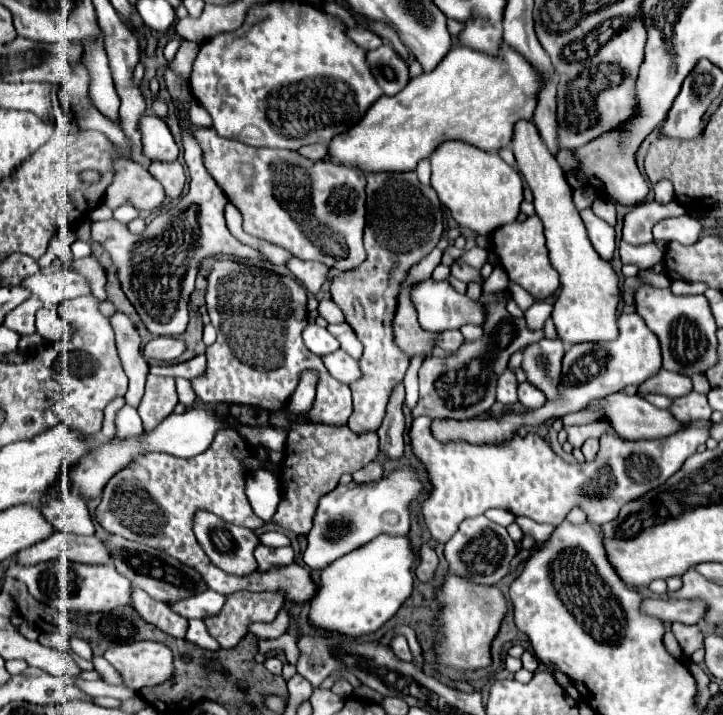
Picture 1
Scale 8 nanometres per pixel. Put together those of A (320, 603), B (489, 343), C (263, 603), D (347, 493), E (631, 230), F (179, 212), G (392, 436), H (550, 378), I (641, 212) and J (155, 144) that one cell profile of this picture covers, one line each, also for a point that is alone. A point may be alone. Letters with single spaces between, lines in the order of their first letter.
A
B
C
D
E I
F
G
H
J

